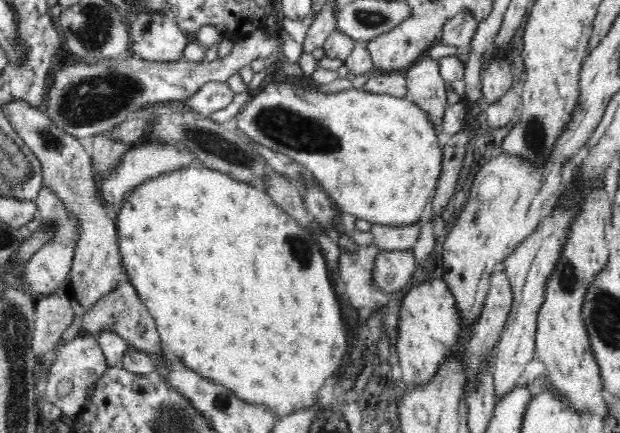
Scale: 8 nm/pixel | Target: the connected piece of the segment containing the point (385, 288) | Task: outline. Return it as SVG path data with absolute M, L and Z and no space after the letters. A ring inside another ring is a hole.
M379 249L374 257L370 280L377 289L392 296L407 286L415 269L413 251Z

